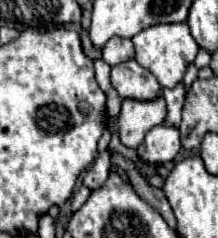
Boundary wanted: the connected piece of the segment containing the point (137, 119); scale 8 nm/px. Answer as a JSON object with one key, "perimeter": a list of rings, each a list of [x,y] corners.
{"perimeter":[[[162,95],[152,101],[124,99],[122,111],[118,115],[118,133],[122,143],[126,147],[136,149],[152,127],[164,123],[166,115],[168,111],[166,111],[166,101]]]}

